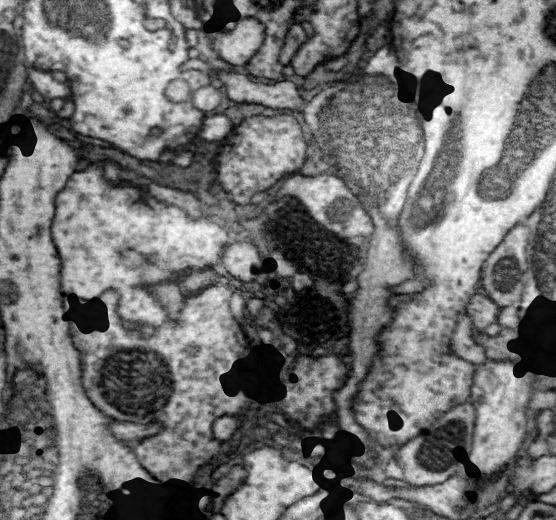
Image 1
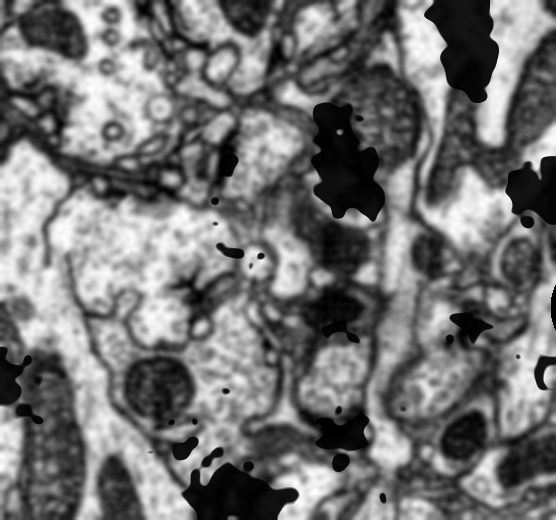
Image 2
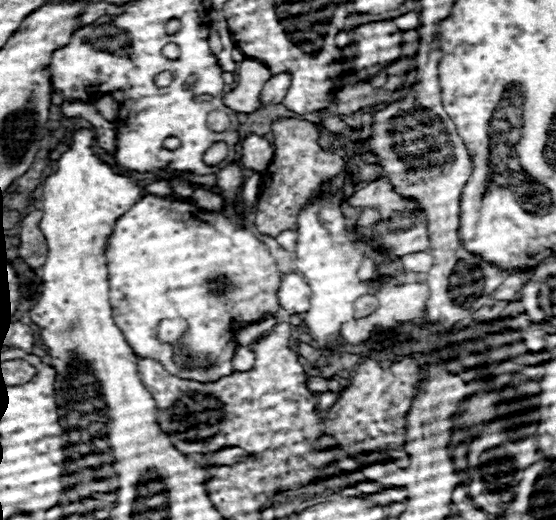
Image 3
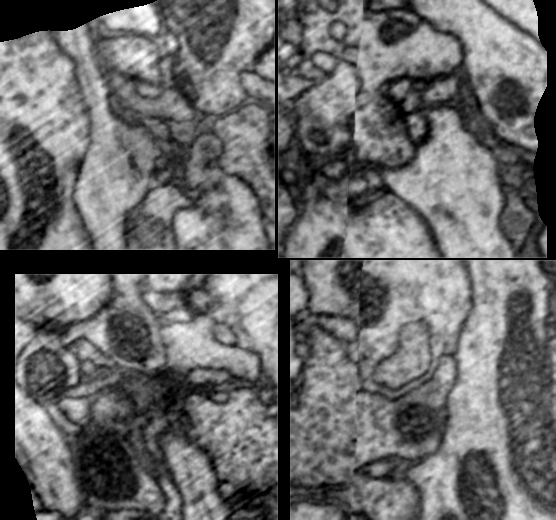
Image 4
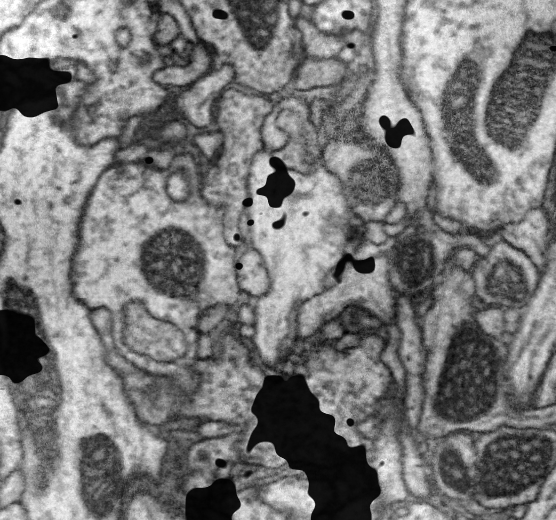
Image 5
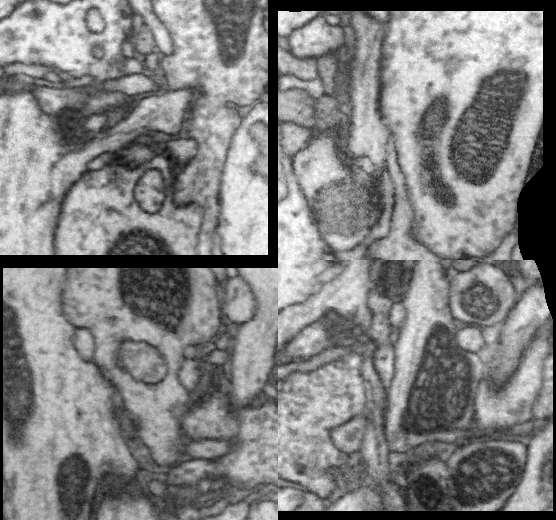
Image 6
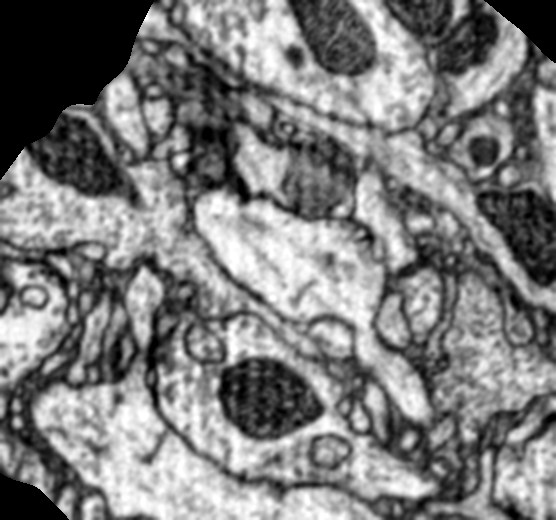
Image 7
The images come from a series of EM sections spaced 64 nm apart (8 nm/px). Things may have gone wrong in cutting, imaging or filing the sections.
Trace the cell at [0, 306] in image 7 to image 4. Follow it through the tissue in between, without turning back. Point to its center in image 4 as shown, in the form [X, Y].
[386, 2]

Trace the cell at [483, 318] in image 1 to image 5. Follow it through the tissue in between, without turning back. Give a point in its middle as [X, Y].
[491, 321]

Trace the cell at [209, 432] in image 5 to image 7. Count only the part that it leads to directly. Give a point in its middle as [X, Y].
[442, 433]

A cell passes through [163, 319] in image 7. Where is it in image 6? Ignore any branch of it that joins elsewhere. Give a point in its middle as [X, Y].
[136, 155]

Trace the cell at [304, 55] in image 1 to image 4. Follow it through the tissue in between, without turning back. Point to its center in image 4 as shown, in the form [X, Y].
[134, 55]

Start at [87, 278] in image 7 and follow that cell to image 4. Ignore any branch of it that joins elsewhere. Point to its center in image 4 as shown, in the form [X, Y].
[290, 31]

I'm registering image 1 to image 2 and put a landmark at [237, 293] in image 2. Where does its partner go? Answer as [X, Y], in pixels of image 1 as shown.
[222, 292]

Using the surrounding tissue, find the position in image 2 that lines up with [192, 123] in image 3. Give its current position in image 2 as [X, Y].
[134, 109]

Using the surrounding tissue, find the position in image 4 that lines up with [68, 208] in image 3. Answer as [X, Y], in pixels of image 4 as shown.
[472, 187]

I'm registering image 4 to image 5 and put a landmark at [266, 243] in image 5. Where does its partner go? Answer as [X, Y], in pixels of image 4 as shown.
[271, 284]

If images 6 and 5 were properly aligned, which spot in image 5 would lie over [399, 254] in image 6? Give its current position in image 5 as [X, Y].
[433, 221]

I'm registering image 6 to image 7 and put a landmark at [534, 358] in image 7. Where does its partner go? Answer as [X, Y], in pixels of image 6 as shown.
[335, 464]

